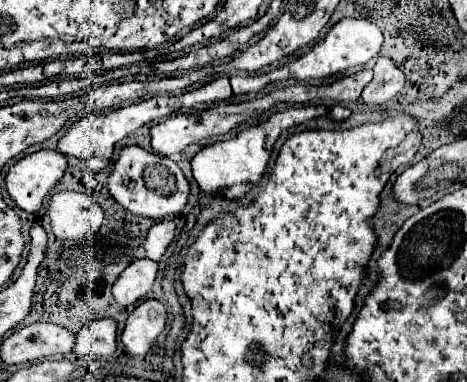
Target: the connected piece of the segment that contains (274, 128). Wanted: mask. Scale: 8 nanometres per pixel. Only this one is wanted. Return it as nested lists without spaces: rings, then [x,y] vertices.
[[[319,106],[287,108],[287,110],[281,110],[281,112],[275,112],[273,116],[269,116],[265,122],[259,122],[257,126],[251,126],[251,128],[241,130],[231,140],[215,142],[215,144],[209,144],[209,146],[201,148],[193,156],[193,160],[191,160],[195,182],[199,184],[199,188],[203,192],[209,192],[209,194],[223,194],[227,198],[243,198],[251,190],[251,184],[249,182],[257,182],[255,178],[261,178],[263,176],[263,172],[267,168],[267,162],[269,162],[269,156],[271,156],[271,148],[273,148],[275,140],[279,138],[281,130],[291,128],[291,126],[297,126],[297,124],[307,122],[311,118],[323,116],[327,112],[335,120],[345,120],[351,114],[351,110],[345,108],[345,106],[333,106],[329,110],[325,106],[321,106],[321,108]]]

